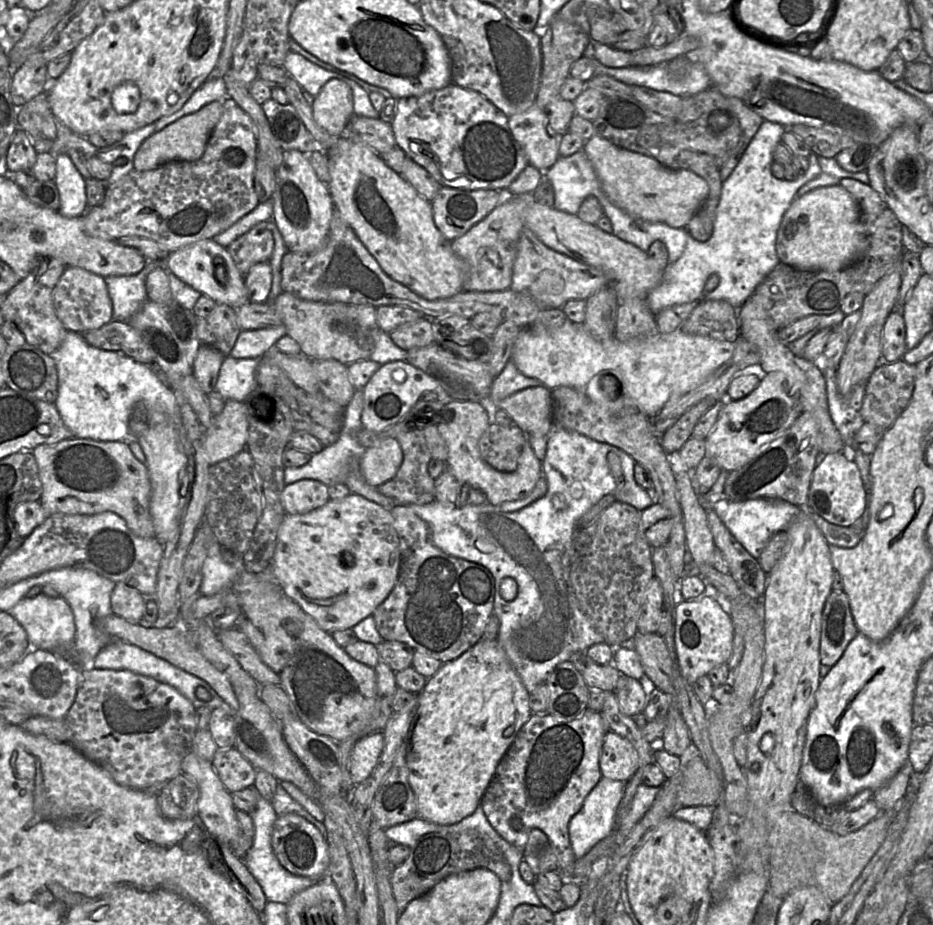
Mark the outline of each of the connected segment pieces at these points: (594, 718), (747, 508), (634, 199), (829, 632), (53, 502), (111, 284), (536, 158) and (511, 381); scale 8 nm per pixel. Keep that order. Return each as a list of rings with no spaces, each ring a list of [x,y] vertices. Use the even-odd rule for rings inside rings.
[[[588,708],[574,720],[556,719],[548,713],[532,714],[501,759],[480,801],[490,825],[503,839],[521,851],[524,850],[533,829],[539,829],[546,834],[556,850],[558,872],[563,884],[574,883],[572,869],[576,857],[569,838],[569,821],[582,808],[585,798],[601,779],[599,757],[606,732],[605,721],[600,712]]]
[[[725,470],[721,472],[709,494],[705,496],[705,501],[710,501],[712,508],[733,536],[753,557],[759,559],[769,539],[775,533],[787,530],[802,508],[776,498],[757,498],[742,502],[730,501],[723,496],[724,485],[729,474],[730,472]]]
[[[595,134],[582,148],[591,161],[609,201],[629,215],[672,228],[685,228],[705,202],[709,186],[688,170],[672,170],[656,159],[620,148]]]
[[[832,590],[822,614],[821,664],[829,667],[836,664],[857,634],[848,596],[843,590]]]
[[[71,438],[41,444],[32,450],[42,483],[40,503],[50,516],[95,515],[110,511],[125,520],[137,536],[155,538],[149,510],[151,485],[148,470],[132,453],[127,441]]]
[[[147,261],[137,274],[104,277],[113,305],[113,320],[128,321],[147,301],[146,279],[155,267],[167,270],[163,263]]]
[[[536,104],[523,113],[509,118],[509,128],[525,151],[529,165],[539,170],[550,170],[559,154],[561,136],[549,129],[547,114]]]
[[[510,359],[502,372],[494,379],[490,399],[494,404],[497,404],[518,391],[542,385],[540,380],[522,374]]]

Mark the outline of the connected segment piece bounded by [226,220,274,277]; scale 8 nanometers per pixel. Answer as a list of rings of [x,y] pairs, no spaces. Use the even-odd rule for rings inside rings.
[[[265,220],[257,223],[226,247],[244,277],[255,264],[270,260],[274,251],[272,221]]]

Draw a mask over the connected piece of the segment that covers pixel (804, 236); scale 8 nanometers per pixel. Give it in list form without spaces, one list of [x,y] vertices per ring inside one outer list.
[[[839,185],[819,187],[793,200],[776,238],[780,262],[802,271],[840,271],[859,261],[867,249],[868,239],[859,223],[858,203]]]

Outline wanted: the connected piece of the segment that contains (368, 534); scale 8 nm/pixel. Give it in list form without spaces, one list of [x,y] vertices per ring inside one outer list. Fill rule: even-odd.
[[[350,493],[340,500],[329,500],[325,505],[307,514],[285,515],[277,534],[277,543],[271,560],[274,576],[285,595],[294,600],[303,611],[314,619],[317,625],[328,633],[353,628],[362,620],[372,616],[375,610],[393,590],[400,569],[400,542],[389,510],[363,496]]]

